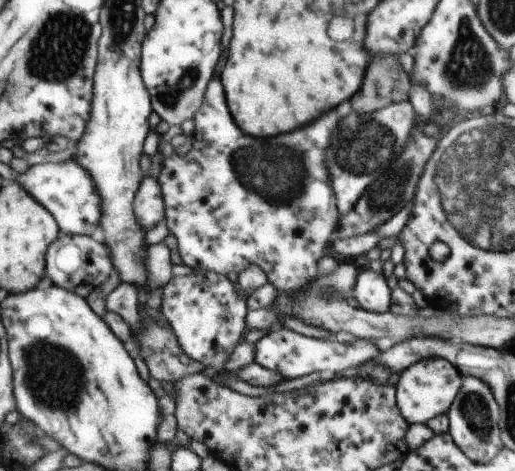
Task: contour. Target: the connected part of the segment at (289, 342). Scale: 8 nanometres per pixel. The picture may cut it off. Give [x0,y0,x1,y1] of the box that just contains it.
[257,326,379,379]

